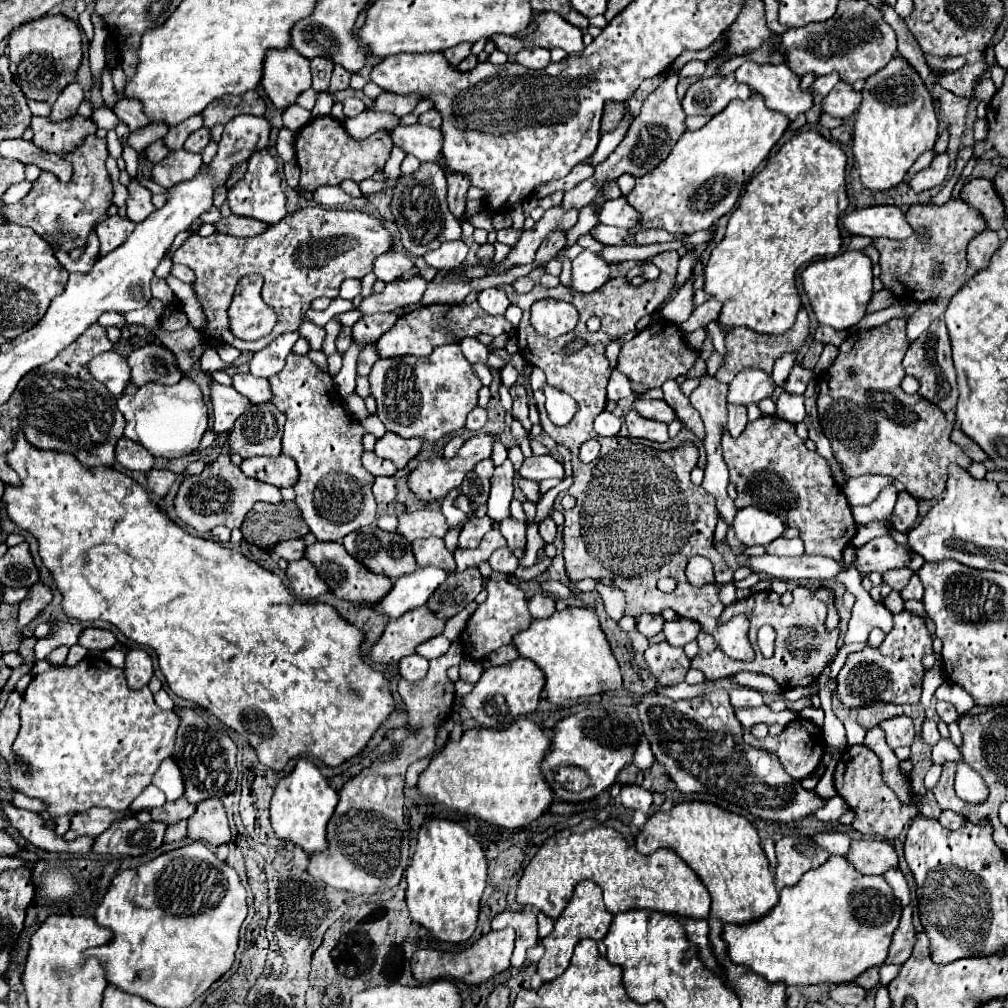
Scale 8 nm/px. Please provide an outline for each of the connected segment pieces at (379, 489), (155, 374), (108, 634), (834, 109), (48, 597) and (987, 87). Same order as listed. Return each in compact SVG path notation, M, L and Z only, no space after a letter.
M376 477L374 497L378 503L390 503L396 497L396 483L392 477Z
M150 343L140 347L128 355L128 363L132 367L132 383L162 383L174 385L182 379L182 371L172 351L168 351L160 343Z
M86 629L82 635L80 635L80 645L86 647L86 649L92 649L92 651L106 651L106 649L112 649L118 645L118 639L112 631L106 631L106 629Z
M836 83L836 87L824 97L822 103L822 111L830 113L832 117L838 119L846 119L850 115L856 113L856 109L862 103L862 95L858 91L852 89L850 83Z
M36 583L34 587L30 587L30 595L20 603L20 615L18 615L18 625L24 627L28 625L30 621L34 621L52 601L52 589L42 585L42 583Z
M984 79L984 81L980 81L978 83L978 87L976 87L976 93L974 93L974 97L978 99L978 101L990 101L992 99L992 95L996 93L996 87L994 87L994 83L992 83L992 79Z

